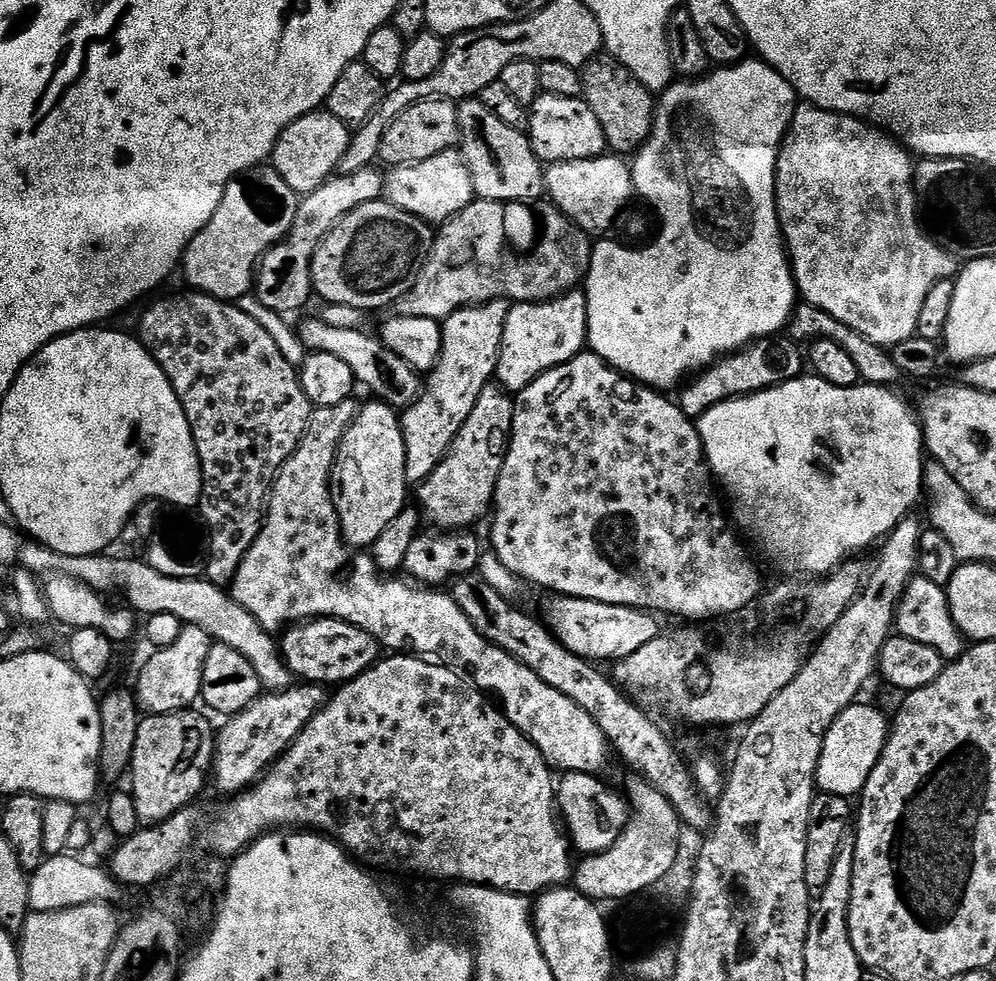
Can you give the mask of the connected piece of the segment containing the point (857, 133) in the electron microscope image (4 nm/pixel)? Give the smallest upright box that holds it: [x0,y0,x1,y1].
[776,102,958,346]

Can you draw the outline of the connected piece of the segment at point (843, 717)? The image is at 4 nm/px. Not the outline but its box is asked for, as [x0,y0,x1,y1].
[815,702,889,797]

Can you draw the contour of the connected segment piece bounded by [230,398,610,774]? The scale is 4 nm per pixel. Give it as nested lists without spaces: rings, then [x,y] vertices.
[[[349,398],[338,402],[338,406],[313,407],[312,417],[308,419],[306,430],[294,454],[290,454],[290,458],[280,467],[276,479],[272,481],[264,513],[264,524],[230,581],[232,599],[273,634],[279,633],[285,626],[306,620],[317,618],[345,620],[366,630],[375,640],[379,640],[385,649],[403,650],[421,658],[435,658],[449,666],[469,668],[475,687],[495,697],[504,717],[530,743],[538,746],[549,768],[559,770],[561,773],[603,773],[608,752],[610,756],[610,745],[602,734],[598,722],[594,722],[594,718],[590,718],[590,714],[586,714],[582,706],[566,698],[566,694],[554,690],[554,686],[546,686],[546,682],[542,682],[542,678],[538,678],[538,674],[534,674],[530,666],[518,662],[518,658],[506,654],[506,650],[482,638],[482,634],[474,630],[469,618],[463,614],[447,591],[433,590],[428,586],[413,586],[407,579],[404,581],[396,580],[400,578],[385,578],[376,568],[371,555],[353,554],[344,543],[344,538],[340,535],[338,514],[332,501],[332,467],[346,430],[356,419],[358,404],[354,401],[355,399]]]

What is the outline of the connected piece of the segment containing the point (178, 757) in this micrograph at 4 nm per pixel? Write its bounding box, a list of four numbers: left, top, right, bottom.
[130,710,216,826]

